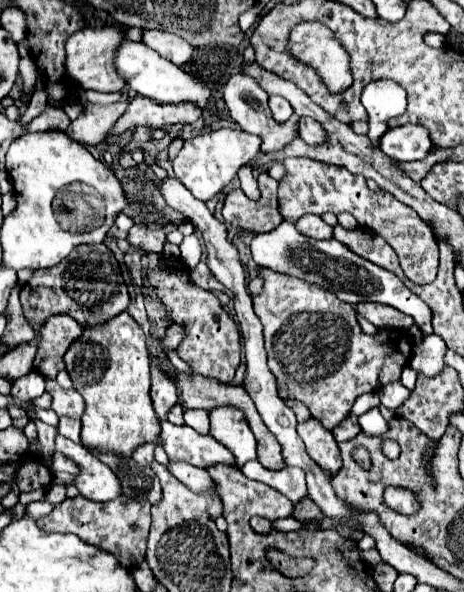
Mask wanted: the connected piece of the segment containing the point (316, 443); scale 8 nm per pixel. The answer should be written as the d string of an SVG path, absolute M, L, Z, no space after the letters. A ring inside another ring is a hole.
M310 418L304 424L298 424L298 434L306 446L306 452L312 456L312 460L316 460L316 464L328 472L330 476L334 476L340 466L340 450L336 440L332 440L332 432L326 430L316 418Z

